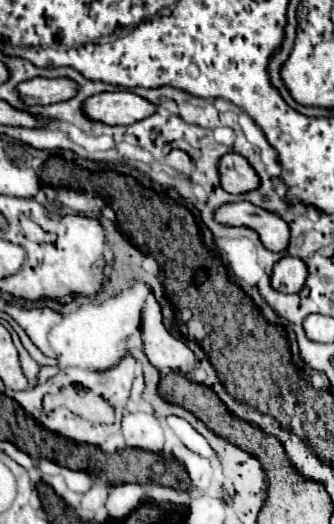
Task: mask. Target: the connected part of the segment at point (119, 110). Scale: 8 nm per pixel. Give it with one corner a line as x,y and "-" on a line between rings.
129,89
93,95
83,103
83,109
91,119
107,125
131,125
157,111
155,103

